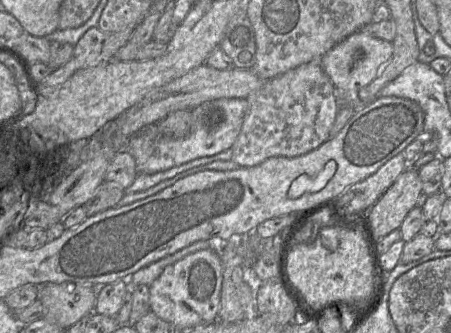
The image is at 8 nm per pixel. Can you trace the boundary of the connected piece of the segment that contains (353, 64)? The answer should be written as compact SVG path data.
M358 30L336 44L318 61L334 87L342 94L356 94L356 92L370 84L393 54L393 43L376 38L367 32Z

